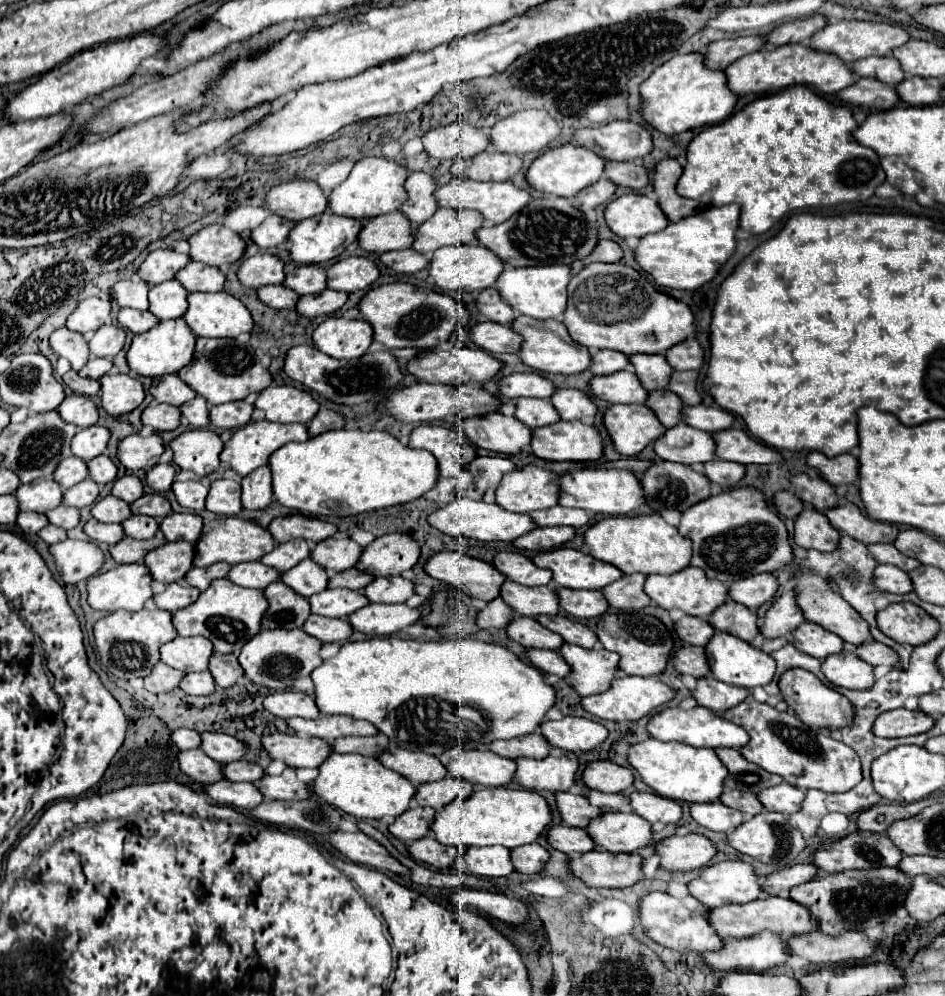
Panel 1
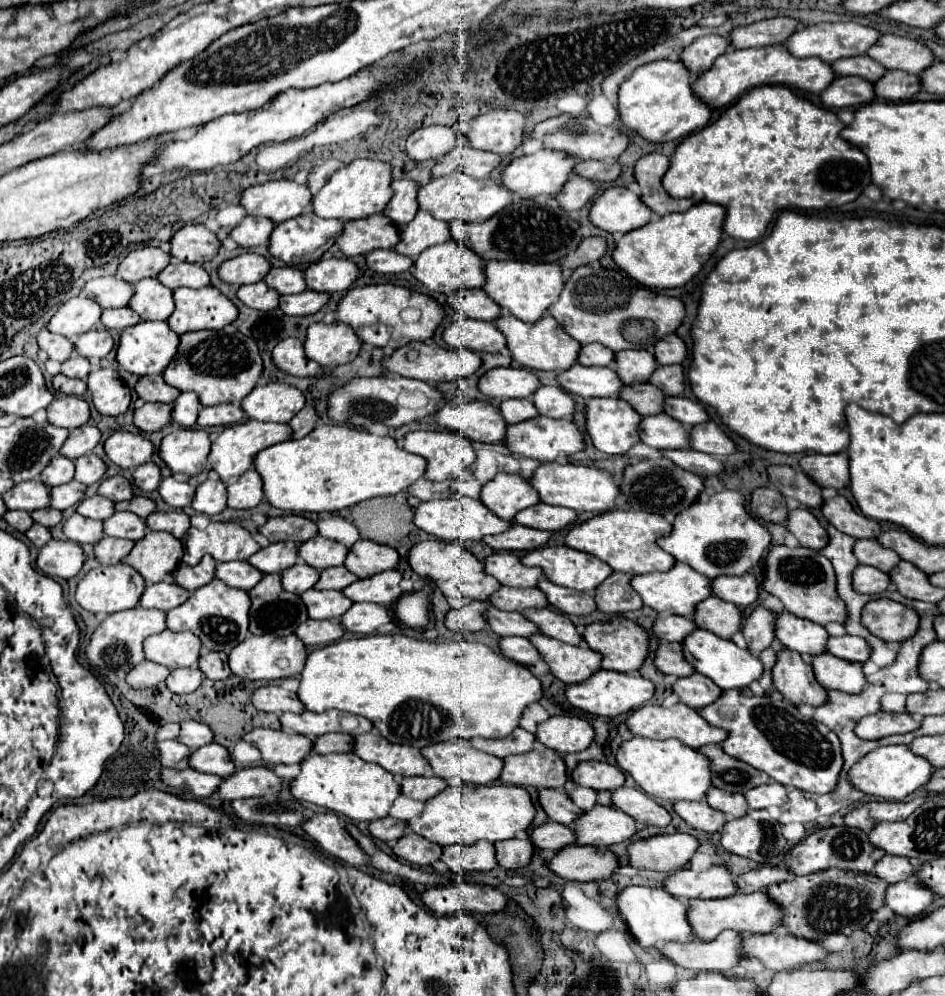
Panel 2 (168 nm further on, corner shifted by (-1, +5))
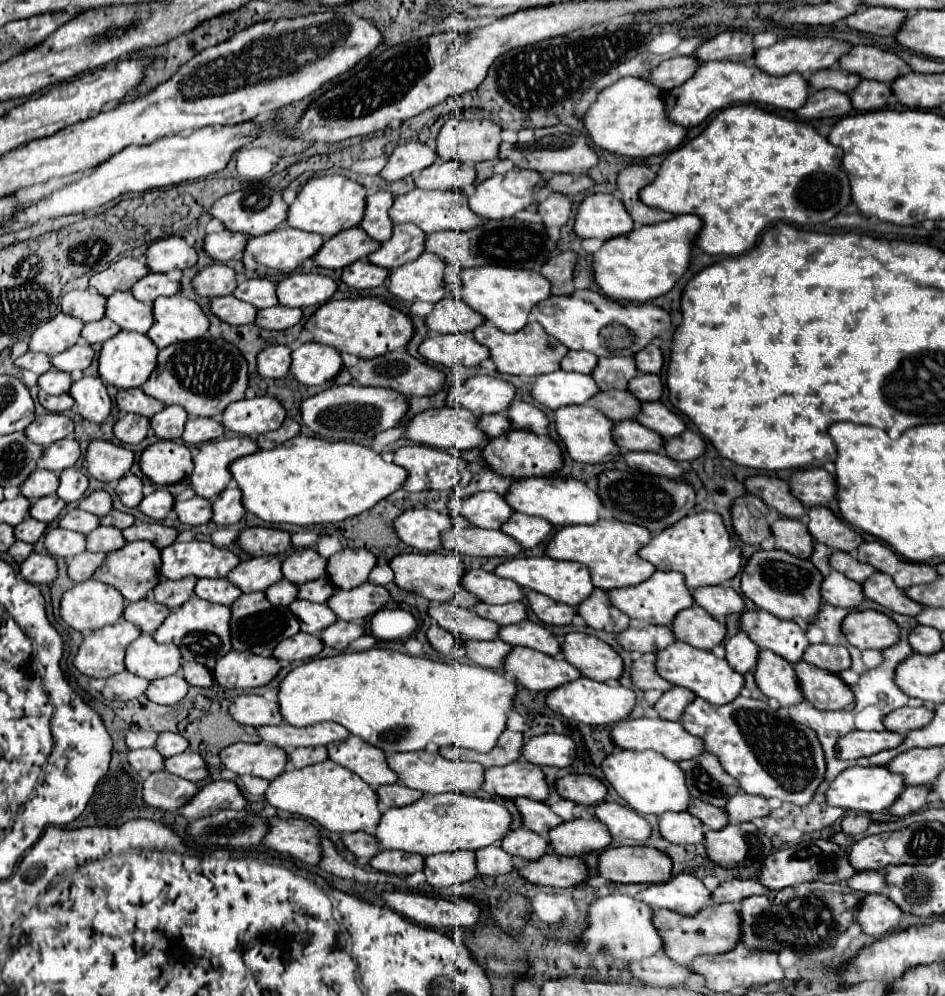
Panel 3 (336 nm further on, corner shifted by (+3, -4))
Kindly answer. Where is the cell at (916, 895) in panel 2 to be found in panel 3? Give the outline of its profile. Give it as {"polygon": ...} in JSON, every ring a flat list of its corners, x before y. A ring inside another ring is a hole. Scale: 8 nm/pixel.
{"polygon":[[871,894,863,898,855,920,857,924,861,924,865,934,869,934,871,938,881,938,883,934,899,928,901,916,903,910,899,910,899,906,891,902,891,898,887,898,885,894]]}

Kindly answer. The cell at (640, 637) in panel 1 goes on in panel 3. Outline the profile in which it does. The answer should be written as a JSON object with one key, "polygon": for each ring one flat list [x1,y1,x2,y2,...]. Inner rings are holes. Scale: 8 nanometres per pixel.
{"polygon":[[571,632,565,636,563,656,581,670,583,676,609,682,619,680,623,674,623,658,597,636]]}

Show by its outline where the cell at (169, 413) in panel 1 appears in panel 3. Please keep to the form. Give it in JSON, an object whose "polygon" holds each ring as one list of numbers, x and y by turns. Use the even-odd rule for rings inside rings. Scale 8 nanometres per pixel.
{"polygon":[[125,414,113,428,115,438,125,444,139,444,147,438,147,432,151,428,151,420,139,414]]}

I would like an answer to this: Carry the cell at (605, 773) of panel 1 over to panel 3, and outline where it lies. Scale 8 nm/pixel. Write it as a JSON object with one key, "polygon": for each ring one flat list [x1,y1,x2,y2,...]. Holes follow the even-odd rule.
{"polygon":[[567,774,557,782,557,792,565,800,595,806,607,796,607,786,591,774]]}

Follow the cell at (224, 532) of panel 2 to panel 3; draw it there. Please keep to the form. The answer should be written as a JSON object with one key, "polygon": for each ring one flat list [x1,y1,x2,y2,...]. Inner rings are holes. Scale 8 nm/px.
{"polygon":[[205,540,173,542,161,550,161,576,181,580,185,576,221,578,227,576,241,560,227,548,217,548]]}

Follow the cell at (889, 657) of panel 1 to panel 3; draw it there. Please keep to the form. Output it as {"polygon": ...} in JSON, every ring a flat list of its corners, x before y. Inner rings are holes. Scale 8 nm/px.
{"polygon":[[813,644,805,650,803,660,809,664,815,664,823,670,829,672,843,672,847,668,851,668,851,656,847,652,847,648,843,646,827,646,827,644]]}

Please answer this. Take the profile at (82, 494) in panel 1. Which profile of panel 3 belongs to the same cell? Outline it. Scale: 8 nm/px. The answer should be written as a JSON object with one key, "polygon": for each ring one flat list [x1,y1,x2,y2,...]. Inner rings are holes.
{"polygon":[[53,494,53,496,47,496,47,498,39,498,39,500,35,500,35,504,31,506,31,516,35,518,35,520,41,520,41,522,53,522,57,516,59,516,59,512,65,508,65,502,61,500,61,498,57,498,57,494]]}

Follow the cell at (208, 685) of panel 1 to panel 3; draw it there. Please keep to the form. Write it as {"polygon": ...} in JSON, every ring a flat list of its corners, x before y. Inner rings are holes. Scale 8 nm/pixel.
{"polygon":[[173,674,167,678,153,680,147,688,147,698,155,704,175,704,183,700,189,692,189,684,181,674]]}

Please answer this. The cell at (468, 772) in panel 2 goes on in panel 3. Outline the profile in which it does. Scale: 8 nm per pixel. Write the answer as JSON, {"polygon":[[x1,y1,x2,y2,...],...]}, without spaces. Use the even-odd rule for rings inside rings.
{"polygon":[[425,750,401,752,401,754,395,754,393,758,389,758,387,762,399,774,401,784,421,790,423,794,432,795,447,792,465,792,465,794,477,792,483,784,483,772,485,772,485,768,475,762,453,762,453,760,443,758,441,754,431,754]]}

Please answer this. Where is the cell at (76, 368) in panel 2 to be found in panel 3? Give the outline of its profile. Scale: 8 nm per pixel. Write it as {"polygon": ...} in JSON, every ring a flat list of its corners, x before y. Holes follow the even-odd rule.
{"polygon":[[51,368,43,376,39,376,39,388,45,390,47,394,67,394,71,384,73,384,71,374,63,372,63,370]]}

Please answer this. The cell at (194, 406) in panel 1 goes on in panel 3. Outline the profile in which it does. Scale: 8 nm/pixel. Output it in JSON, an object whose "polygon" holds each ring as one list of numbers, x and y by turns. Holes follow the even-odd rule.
{"polygon":[[165,406,159,414,151,418,151,428,163,440,179,440,185,422,187,422,187,412,181,406]]}

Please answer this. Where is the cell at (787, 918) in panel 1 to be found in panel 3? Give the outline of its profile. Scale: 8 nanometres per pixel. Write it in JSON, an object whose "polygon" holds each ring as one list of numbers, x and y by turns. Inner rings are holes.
{"polygon":[[733,904,707,906,695,916,679,914,675,910,657,910,653,922,663,938,667,956,673,958,677,964,689,966,693,958,701,954,727,952,727,950,733,950,735,944,739,944,739,910]]}

